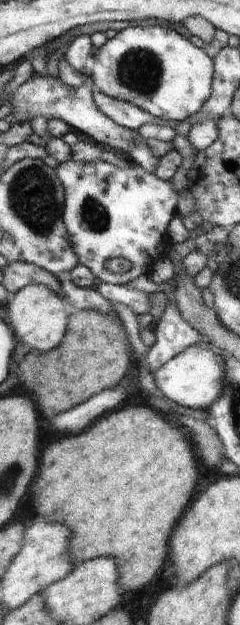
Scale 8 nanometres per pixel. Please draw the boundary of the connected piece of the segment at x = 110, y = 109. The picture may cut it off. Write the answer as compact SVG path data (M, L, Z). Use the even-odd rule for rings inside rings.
M93 88L92 97L95 106L105 116L108 116L115 124L127 127L129 131L137 132L143 124L165 124L163 120L154 118L152 114L141 110L138 106L122 100L115 100L97 88Z

